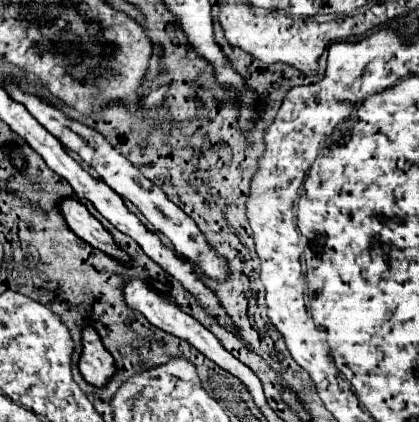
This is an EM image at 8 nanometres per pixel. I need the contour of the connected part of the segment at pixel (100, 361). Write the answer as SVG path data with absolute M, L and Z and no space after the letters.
M93 327L83 329L83 355L79 361L79 371L87 383L93 387L105 387L115 375L115 359L103 347L97 331Z

